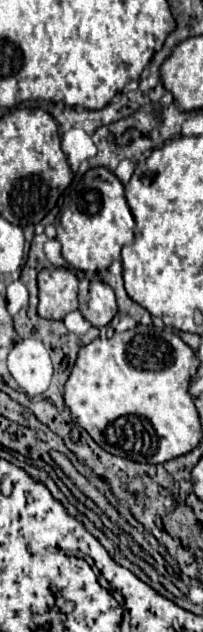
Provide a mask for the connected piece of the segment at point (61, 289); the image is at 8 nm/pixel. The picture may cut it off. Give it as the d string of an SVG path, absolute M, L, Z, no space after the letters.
M44 268L38 274L38 316L62 320L78 308L78 278L66 268Z

